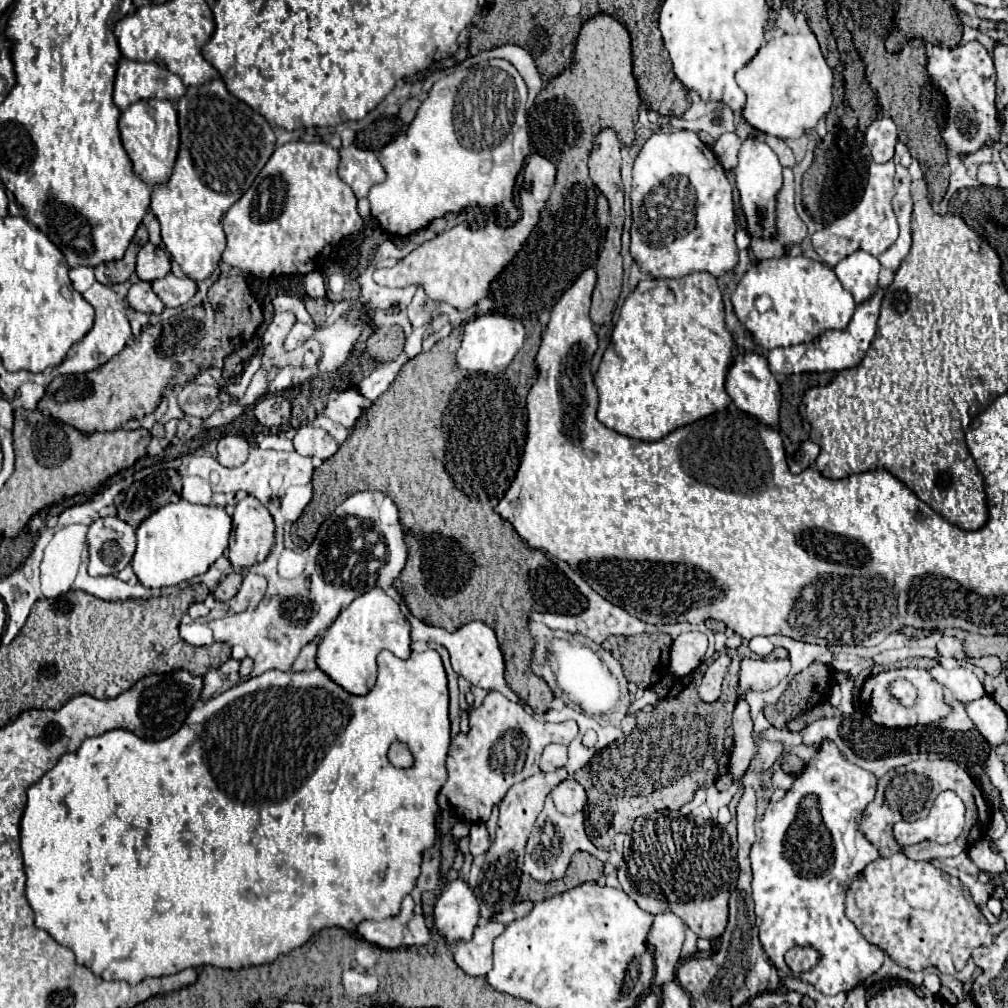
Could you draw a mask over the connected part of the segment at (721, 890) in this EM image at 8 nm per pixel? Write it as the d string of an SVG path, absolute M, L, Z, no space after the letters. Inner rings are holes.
M663 810L641 816L633 824L631 858L625 872L619 866L623 890L649 914L673 912L699 938L719 938L727 926L729 894L737 884L737 830L735 820L719 826L713 820Z

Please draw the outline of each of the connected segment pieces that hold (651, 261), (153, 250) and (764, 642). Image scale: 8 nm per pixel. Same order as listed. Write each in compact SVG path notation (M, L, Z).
M691 130L655 132L633 164L633 188L631 188L631 256L639 270L653 278L681 278L681 274L709 272L723 276L739 262L739 250L735 246L735 208L733 188L719 164L715 152L705 146Z
M151 242L143 244L143 248L137 254L137 276L141 280L153 282L157 278L163 278L171 272L171 260L169 254L161 246L153 246Z
M755 636L749 640L749 648L757 654L757 656L767 656L773 650L773 644L767 636Z

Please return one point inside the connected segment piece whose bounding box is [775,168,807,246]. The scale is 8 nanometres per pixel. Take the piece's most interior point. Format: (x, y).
(790, 229)

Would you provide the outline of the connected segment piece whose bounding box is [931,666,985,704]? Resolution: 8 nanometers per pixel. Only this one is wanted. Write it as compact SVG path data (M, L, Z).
M941 666L933 668L931 674L947 688L951 690L953 698L961 704L969 704L977 698L983 698L985 696L985 690L983 690L983 684L979 682L979 678L967 670L967 668L955 668L955 670L945 670Z

